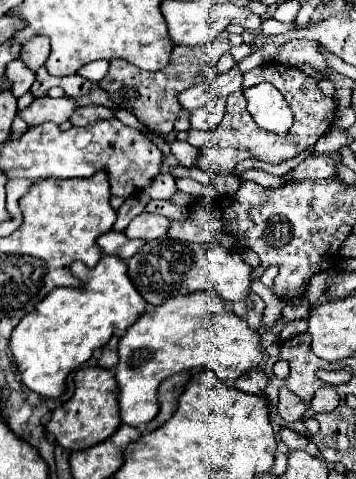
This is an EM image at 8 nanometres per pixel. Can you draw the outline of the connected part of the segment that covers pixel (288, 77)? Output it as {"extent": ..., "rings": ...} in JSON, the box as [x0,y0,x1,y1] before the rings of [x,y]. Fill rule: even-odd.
{"extent":[198,62,336,174],"rings":[[[270,62],[270,64],[258,66],[258,68],[254,68],[254,70],[250,70],[250,72],[246,72],[242,76],[242,88],[254,86],[258,82],[270,82],[270,84],[274,84],[282,92],[282,96],[286,98],[286,102],[290,104],[290,108],[294,112],[294,124],[292,124],[290,132],[284,134],[284,136],[280,136],[280,134],[274,134],[274,132],[268,132],[268,130],[260,128],[254,122],[254,118],[250,116],[250,112],[246,110],[244,92],[242,90],[232,92],[228,96],[228,100],[226,100],[224,120],[212,132],[212,140],[206,146],[202,146],[202,150],[200,150],[200,162],[198,162],[198,166],[204,172],[230,174],[238,162],[248,160],[248,158],[256,158],[256,160],[268,162],[268,164],[282,164],[282,162],[286,162],[286,160],[302,154],[310,146],[314,146],[318,142],[318,138],[332,126],[334,110],[336,110],[334,100],[322,96],[316,90],[316,86],[314,86],[316,84],[314,78],[302,74],[300,68],[292,68],[292,66],[286,66],[286,64]]]}

